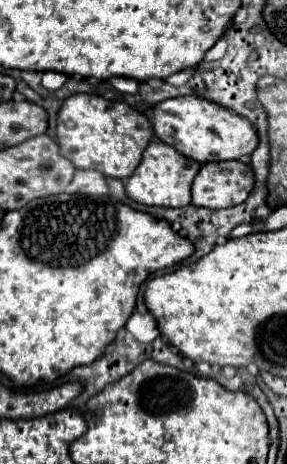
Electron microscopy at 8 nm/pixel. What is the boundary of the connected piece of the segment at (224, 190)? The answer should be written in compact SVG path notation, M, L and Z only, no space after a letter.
M244 161L204 163L192 183L192 203L224 209L244 203L254 187L254 171Z

